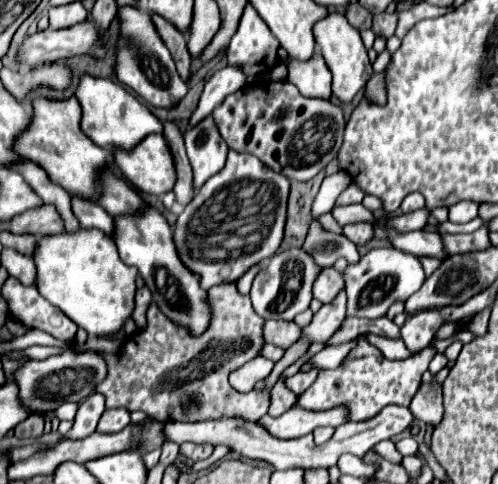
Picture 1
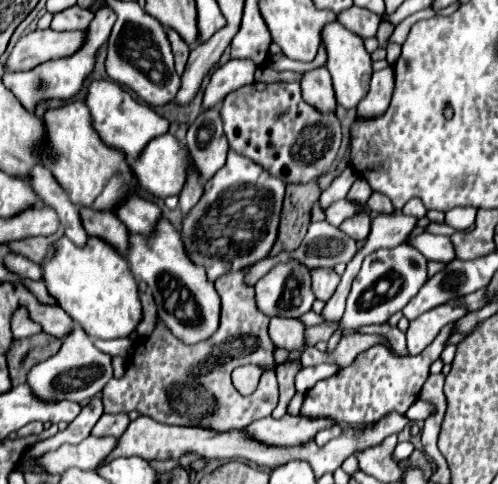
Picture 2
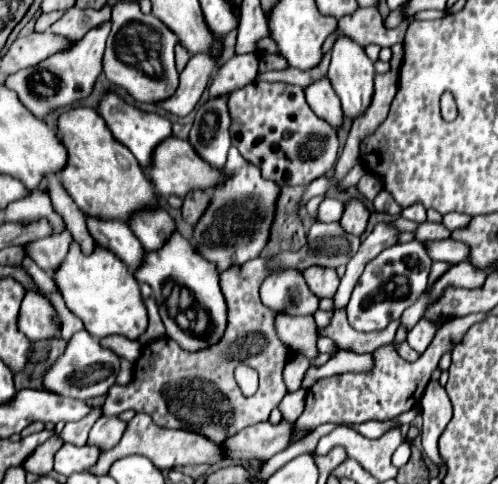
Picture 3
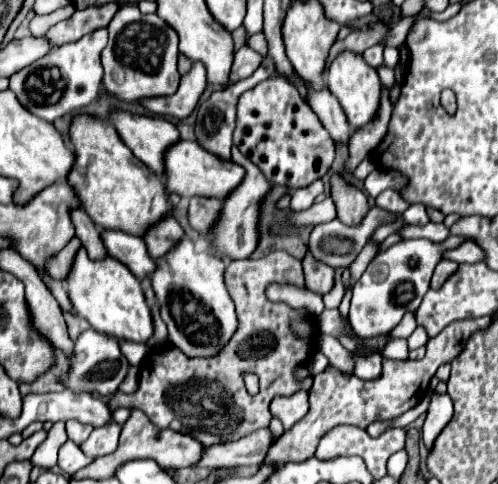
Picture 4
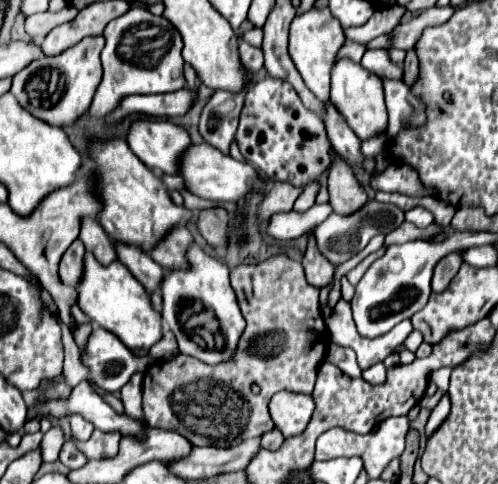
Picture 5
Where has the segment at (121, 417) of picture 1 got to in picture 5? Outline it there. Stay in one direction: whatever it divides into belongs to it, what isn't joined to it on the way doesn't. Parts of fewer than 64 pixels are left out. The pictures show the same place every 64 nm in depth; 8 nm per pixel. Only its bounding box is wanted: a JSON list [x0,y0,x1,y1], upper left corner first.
[74,430,120,458]

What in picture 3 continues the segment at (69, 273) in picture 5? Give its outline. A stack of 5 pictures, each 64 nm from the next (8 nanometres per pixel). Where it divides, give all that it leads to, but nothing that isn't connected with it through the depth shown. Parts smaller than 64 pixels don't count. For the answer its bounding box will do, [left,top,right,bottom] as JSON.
[24,232,74,274]

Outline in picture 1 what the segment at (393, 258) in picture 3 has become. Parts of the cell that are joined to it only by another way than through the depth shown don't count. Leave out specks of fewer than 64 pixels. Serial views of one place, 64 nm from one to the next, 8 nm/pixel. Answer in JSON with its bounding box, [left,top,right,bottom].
[344,246,426,320]

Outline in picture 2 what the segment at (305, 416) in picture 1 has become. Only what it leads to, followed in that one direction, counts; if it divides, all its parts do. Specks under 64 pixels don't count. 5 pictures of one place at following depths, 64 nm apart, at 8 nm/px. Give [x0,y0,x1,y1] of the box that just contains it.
[246,414,334,448]

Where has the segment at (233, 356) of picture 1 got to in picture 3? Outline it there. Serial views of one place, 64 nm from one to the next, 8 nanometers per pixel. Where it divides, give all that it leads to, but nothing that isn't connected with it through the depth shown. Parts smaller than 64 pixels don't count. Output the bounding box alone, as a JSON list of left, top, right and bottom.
[102,258,294,444]

